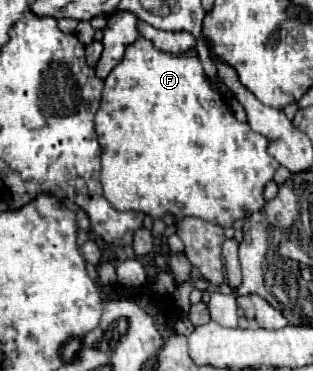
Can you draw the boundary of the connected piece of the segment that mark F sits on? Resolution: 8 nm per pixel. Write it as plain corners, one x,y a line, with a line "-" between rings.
139,36
123,54
123,60
109,72
109,76
105,78
105,86
103,86
103,96
101,96
101,106
95,114
95,132
99,136
99,144
101,144
101,184
103,184
103,194
107,198
107,202
121,212
143,212
149,214
153,220
163,218
165,214
173,214
175,218
185,218
185,216
197,216
201,220
213,222
221,228
229,228
233,226
235,220
241,218
249,218
255,212
263,212
265,208
265,198
263,198
263,190
265,186
273,180
275,170
279,168
279,162
269,156
267,146
269,140
257,132
253,132
249,128
249,124
241,124
233,112
227,108
227,104
223,102
221,94
213,88
213,84
209,82
209,78
203,72
203,66
199,62
197,50
189,48
183,54
171,54
171,52
163,52
159,48
155,48
155,44
143,36

